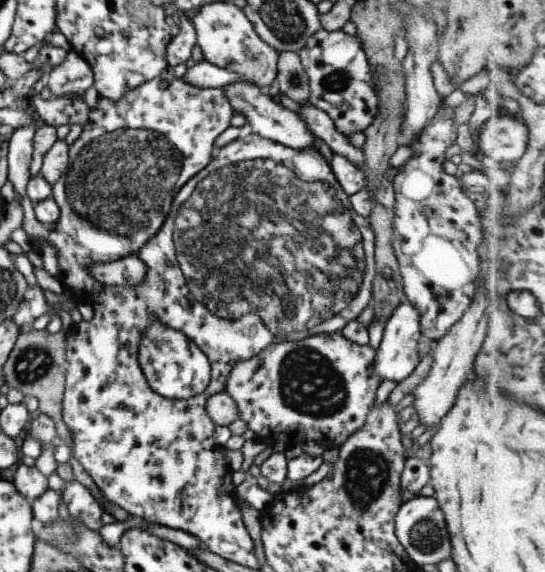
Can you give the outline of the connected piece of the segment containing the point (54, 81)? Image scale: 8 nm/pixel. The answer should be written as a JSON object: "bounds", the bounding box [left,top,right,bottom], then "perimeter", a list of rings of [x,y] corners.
{"bounds":[46,49,93,99],"perimeter":[[[72,49],[59,65],[47,69],[46,74],[46,87],[52,97],[76,93],[79,99],[83,99],[84,91],[93,85],[89,64]]]}

